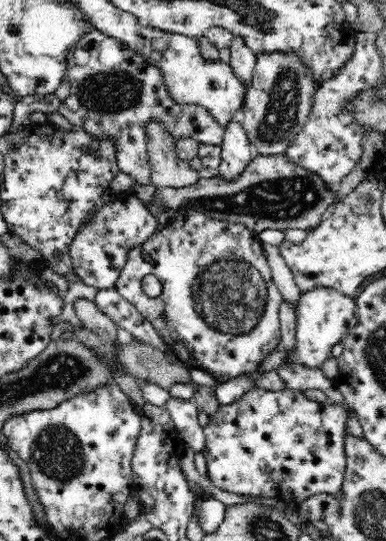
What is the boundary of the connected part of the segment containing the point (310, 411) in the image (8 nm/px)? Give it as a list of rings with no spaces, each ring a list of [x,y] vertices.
[[[256,388],[247,391],[247,393],[245,393],[243,397],[237,399],[237,401],[233,401],[227,405],[221,404],[221,407],[217,409],[217,413],[209,415],[209,421],[210,422],[203,427],[206,441],[205,447],[201,452],[207,460],[207,476],[218,489],[235,493],[236,495],[245,495],[246,497],[257,498],[261,495],[264,497],[273,497],[287,504],[294,503],[296,505],[303,500],[307,500],[319,494],[328,494],[329,496],[335,496],[335,498],[342,497],[341,487],[343,487],[345,471],[347,469],[345,439],[349,434],[349,427],[347,426],[349,410],[347,410],[343,404],[331,403],[330,401],[317,402],[309,400],[302,391],[295,391],[289,388],[280,391]]]

